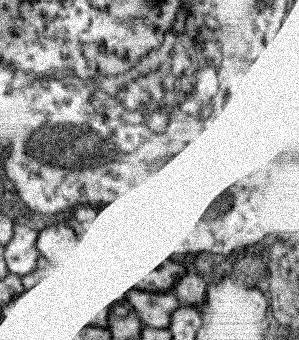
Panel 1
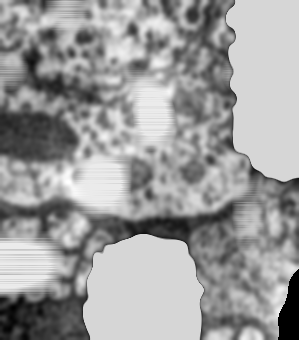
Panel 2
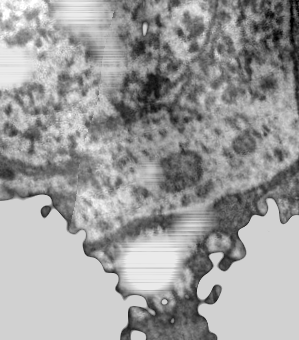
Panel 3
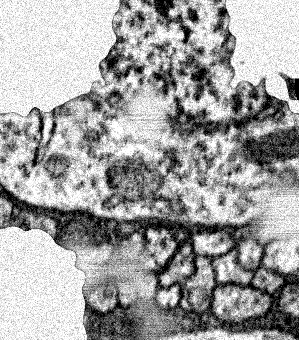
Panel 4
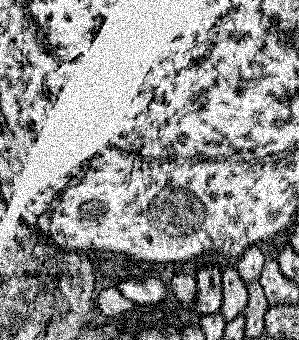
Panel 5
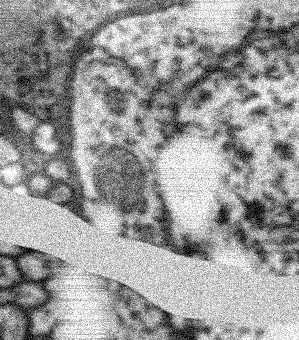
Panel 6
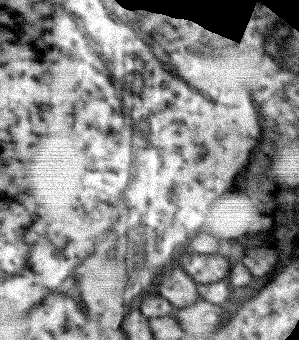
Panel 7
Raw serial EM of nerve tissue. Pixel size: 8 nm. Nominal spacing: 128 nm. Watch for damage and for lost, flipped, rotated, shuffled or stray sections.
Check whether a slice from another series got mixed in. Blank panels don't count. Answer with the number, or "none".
none

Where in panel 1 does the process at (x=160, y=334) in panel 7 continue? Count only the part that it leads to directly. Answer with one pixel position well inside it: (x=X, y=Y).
(x=123, y=319)

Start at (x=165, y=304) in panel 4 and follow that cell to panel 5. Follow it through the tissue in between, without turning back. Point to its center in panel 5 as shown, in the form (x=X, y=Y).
(x=235, y=332)

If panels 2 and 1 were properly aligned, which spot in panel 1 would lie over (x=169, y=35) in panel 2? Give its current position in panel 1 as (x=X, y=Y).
(x=171, y=25)

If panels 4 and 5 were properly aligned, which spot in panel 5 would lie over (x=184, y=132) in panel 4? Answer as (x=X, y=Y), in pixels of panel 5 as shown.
(x=208, y=155)

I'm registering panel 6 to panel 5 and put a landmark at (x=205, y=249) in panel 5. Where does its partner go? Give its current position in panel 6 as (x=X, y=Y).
(x=88, y=197)

